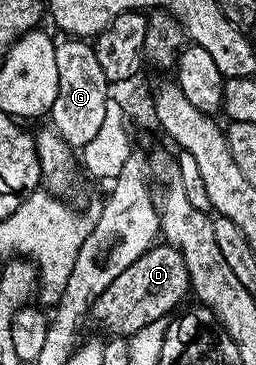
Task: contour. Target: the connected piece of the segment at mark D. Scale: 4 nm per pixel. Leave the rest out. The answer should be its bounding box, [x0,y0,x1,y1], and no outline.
[90,243,191,339]

